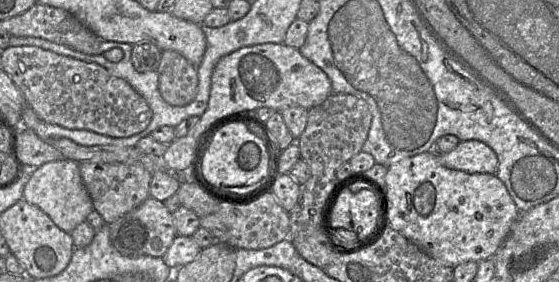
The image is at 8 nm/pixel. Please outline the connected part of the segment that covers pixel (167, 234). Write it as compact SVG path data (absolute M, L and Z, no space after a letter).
M150 196L138 207L109 224L109 229L113 246L122 255L129 257L142 255L162 257L177 236L172 213L163 202Z

